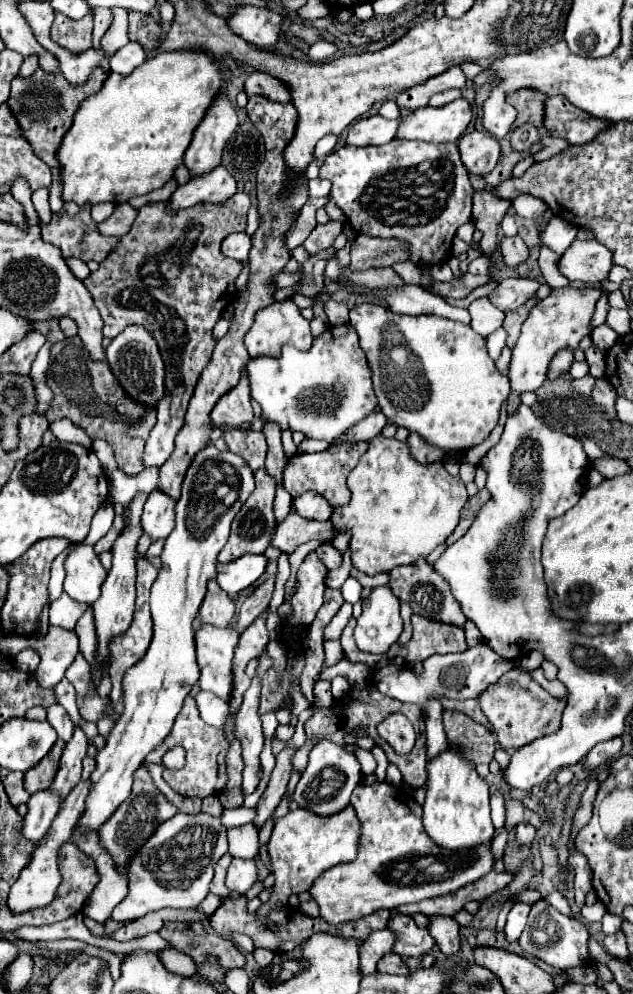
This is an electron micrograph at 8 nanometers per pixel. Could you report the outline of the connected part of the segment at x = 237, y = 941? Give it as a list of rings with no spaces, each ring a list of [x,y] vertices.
[[[233,932],[231,936],[233,937],[232,940],[234,944],[237,945],[238,948],[251,953],[254,951],[254,943],[252,939],[247,935],[238,932]]]

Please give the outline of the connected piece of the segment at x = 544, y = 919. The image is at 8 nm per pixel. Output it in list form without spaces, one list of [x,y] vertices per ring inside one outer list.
[[[540,899],[538,903],[532,905],[526,929],[524,929],[524,933],[522,933],[518,943],[520,943],[520,947],[524,949],[526,955],[532,955],[532,957],[544,961],[556,973],[564,973],[568,969],[574,969],[574,967],[590,963],[588,929],[586,929],[586,925],[580,923],[578,919],[568,919],[568,917],[560,915],[544,899]]]

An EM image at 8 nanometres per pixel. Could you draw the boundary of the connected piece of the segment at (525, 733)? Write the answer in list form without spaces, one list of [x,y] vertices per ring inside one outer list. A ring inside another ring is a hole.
[[[508,671],[500,677],[500,681],[492,683],[480,697],[478,697],[480,709],[488,723],[494,727],[494,733],[498,737],[498,743],[504,749],[518,749],[534,739],[552,733],[560,727],[562,711],[566,701],[554,699],[544,687],[540,687],[528,673],[522,671]]]

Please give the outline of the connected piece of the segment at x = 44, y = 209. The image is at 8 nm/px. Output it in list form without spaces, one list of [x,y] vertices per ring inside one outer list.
[[[38,189],[36,193],[32,193],[32,203],[36,207],[36,213],[40,217],[42,223],[50,223],[50,205],[48,205],[48,189]]]

